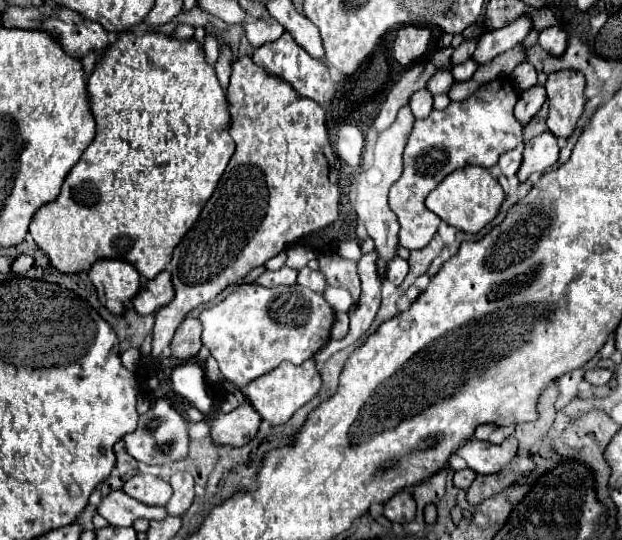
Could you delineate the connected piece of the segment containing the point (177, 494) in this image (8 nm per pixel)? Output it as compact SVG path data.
M175 473L169 483L173 487L173 497L167 503L167 511L169 511L169 515L181 517L191 507L193 497L195 497L195 493L193 493L193 477L189 473Z

